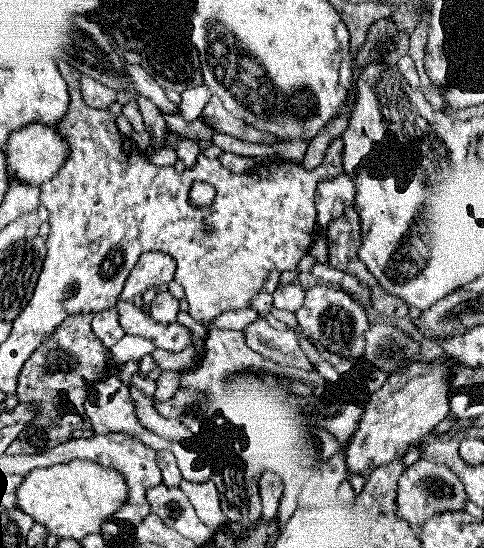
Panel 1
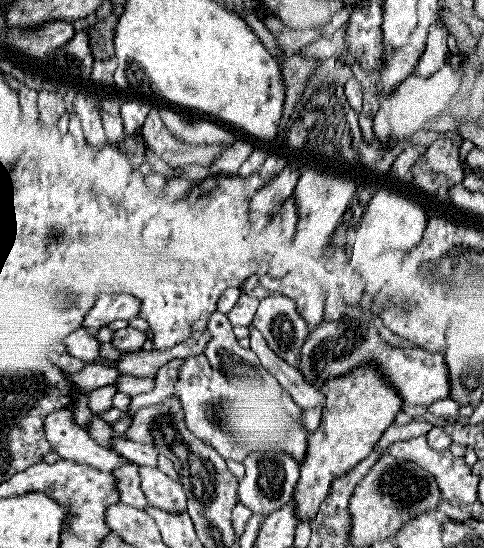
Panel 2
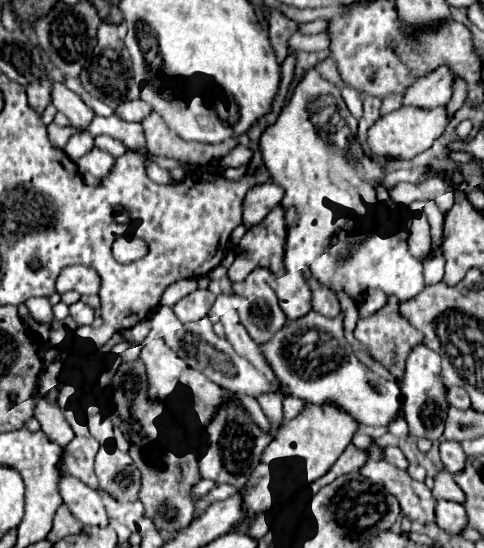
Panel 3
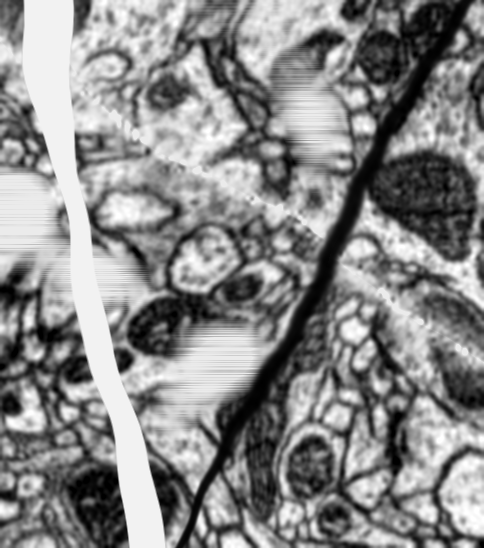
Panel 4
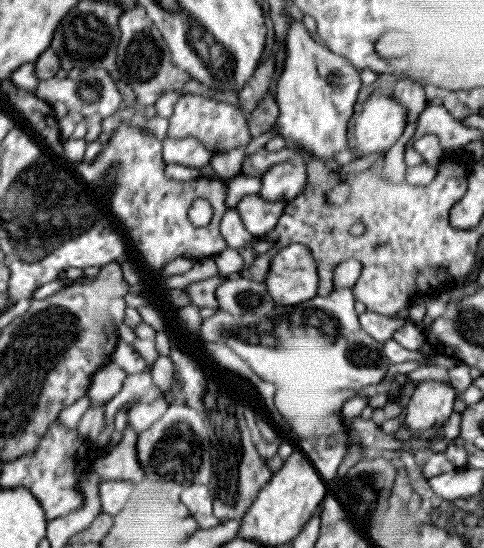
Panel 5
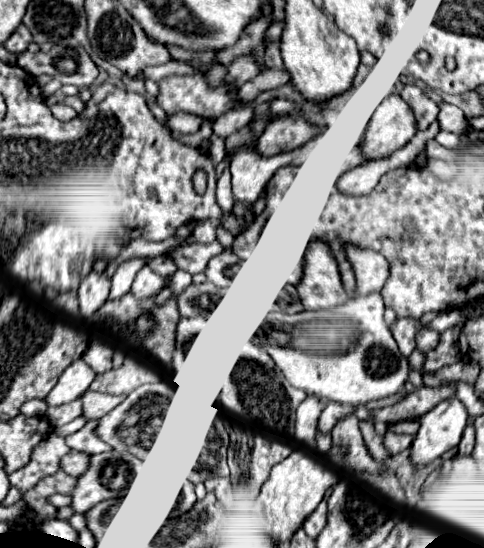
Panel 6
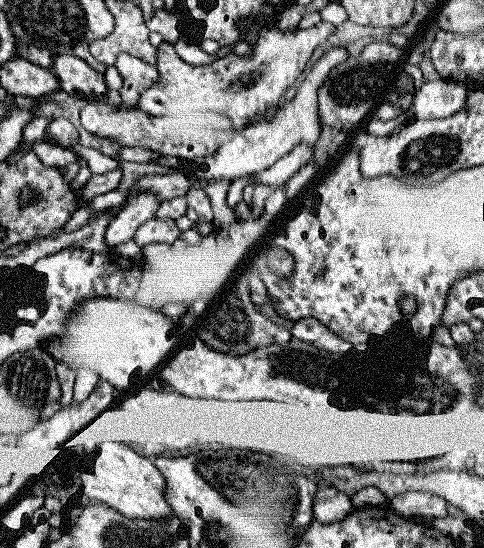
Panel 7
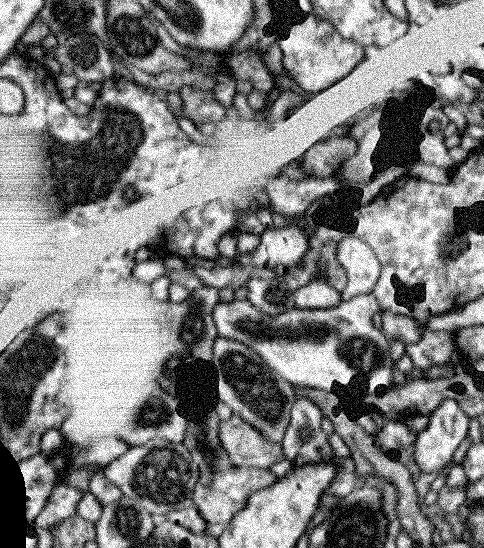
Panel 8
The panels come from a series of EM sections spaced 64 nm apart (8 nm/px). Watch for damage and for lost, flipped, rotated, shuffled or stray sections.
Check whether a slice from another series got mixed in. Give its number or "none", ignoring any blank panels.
7

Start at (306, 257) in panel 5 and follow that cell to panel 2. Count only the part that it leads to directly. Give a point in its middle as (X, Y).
(311, 306)

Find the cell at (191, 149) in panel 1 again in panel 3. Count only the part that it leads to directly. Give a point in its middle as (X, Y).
(99, 164)

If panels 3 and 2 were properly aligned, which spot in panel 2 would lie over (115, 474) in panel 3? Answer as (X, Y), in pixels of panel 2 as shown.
(167, 498)

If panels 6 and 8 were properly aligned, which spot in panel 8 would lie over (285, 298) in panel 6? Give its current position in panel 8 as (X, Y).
(282, 297)

